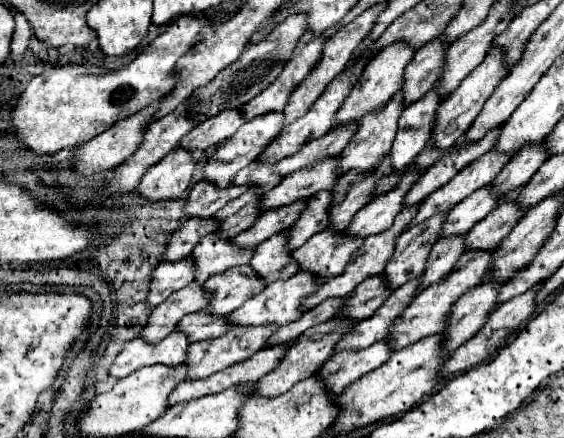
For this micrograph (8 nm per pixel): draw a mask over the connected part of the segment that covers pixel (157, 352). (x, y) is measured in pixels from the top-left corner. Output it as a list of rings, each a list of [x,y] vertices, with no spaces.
[[[174,330],[158,344],[150,344],[142,338],[132,340],[114,360],[110,374],[116,378],[124,378],[138,368],[152,366],[152,364],[182,364],[188,356],[190,340],[184,332]]]

